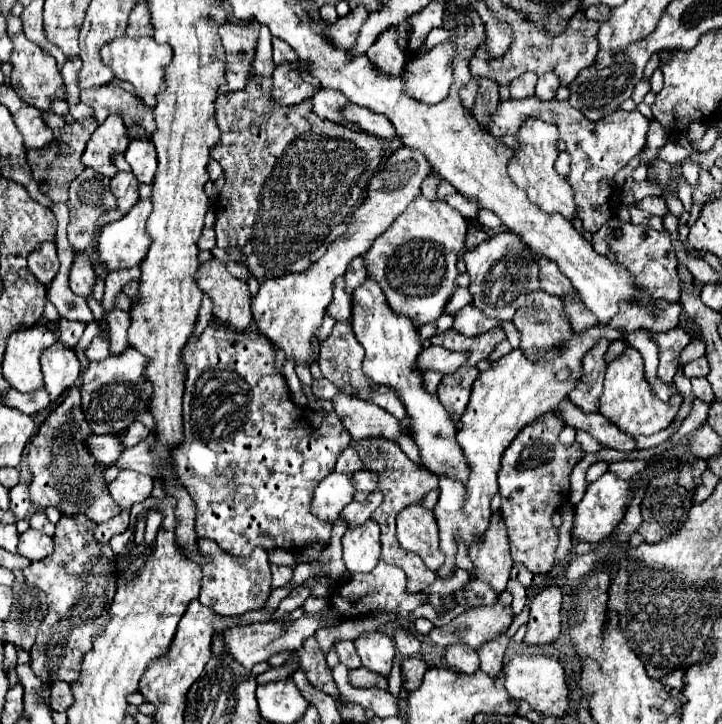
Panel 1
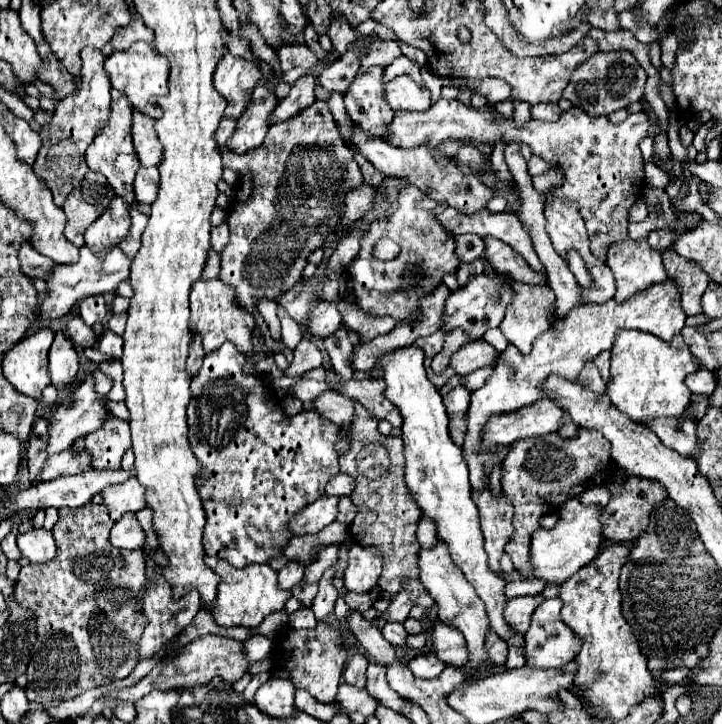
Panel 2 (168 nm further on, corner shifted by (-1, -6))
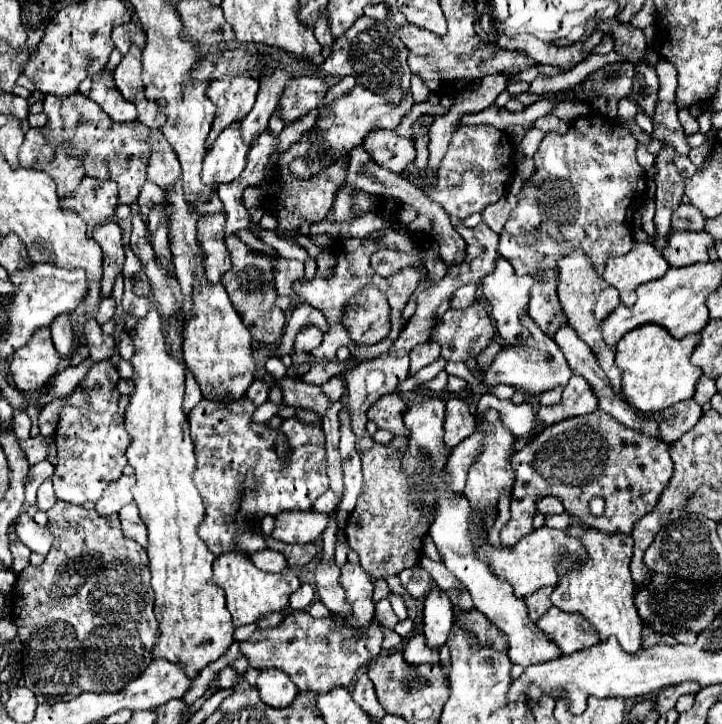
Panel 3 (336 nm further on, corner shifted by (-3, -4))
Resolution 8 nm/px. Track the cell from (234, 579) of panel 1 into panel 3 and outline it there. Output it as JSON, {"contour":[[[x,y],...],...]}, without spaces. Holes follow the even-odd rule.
{"contour":[[[225,553],[213,561],[213,577],[211,583],[223,587],[227,597],[227,609],[233,615],[235,627],[255,623],[259,615],[269,611],[287,611],[289,609],[289,595],[301,587],[295,571],[289,567],[281,573],[265,573],[257,569],[247,555],[241,553]]]}

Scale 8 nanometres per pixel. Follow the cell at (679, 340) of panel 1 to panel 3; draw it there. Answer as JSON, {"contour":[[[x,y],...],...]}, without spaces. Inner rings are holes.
{"contour":[[[647,323],[639,329],[629,331],[617,343],[617,367],[623,373],[623,395],[639,411],[661,411],[677,401],[691,399],[695,385],[701,379],[703,371],[691,365],[689,357],[699,345],[699,333],[687,335],[685,339],[675,339],[667,329]]]}

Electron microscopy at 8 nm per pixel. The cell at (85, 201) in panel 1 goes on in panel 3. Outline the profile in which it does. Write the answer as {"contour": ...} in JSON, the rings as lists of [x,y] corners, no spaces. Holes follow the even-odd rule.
{"contour":[[[83,177],[79,187],[69,197],[61,199],[61,205],[75,207],[75,213],[87,221],[91,231],[99,227],[99,223],[115,221],[117,183]]]}

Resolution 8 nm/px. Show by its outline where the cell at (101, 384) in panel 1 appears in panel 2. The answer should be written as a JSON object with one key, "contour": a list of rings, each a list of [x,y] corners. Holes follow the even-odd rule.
{"contour":[[[89,375],[89,377],[75,389],[73,397],[71,397],[67,403],[63,403],[63,405],[53,413],[53,417],[49,419],[49,421],[53,421],[53,429],[49,429],[49,455],[65,451],[65,449],[69,449],[77,439],[87,437],[89,433],[97,431],[97,429],[105,423],[105,417],[109,417],[109,415],[111,415],[111,411],[109,411],[107,405],[105,405],[105,397],[95,391],[95,381],[93,381],[93,377]]]}

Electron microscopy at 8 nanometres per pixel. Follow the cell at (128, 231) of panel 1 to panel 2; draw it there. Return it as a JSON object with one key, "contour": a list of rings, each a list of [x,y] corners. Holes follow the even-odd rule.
{"contour":[[[117,245],[107,247],[101,255],[95,255],[91,249],[81,247],[81,257],[73,265],[55,265],[51,277],[47,279],[47,297],[41,303],[39,315],[43,319],[59,319],[67,315],[83,297],[89,295],[103,295],[103,293],[115,293],[117,285],[129,279],[131,273],[131,257],[125,255],[125,251]]]}

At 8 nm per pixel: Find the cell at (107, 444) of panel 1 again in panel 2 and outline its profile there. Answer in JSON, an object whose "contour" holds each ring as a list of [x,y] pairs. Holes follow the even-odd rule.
{"contour":[[[65,449],[57,455],[51,455],[49,461],[45,463],[45,469],[41,473],[41,477],[37,477],[37,481],[49,481],[53,477],[59,475],[77,475],[77,473],[85,473],[91,467],[91,453],[87,449],[83,451],[73,451],[73,449]]]}

